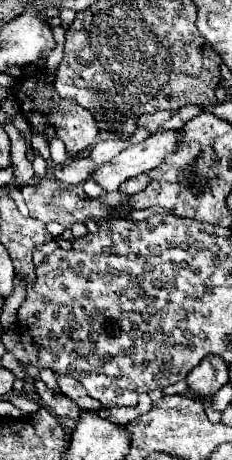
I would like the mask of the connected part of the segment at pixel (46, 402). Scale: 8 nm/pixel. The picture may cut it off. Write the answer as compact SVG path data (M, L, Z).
M37 380L37 382L35 382L35 390L37 390L37 394L39 394L39 398L41 398L43 406L45 406L45 408L49 408L55 416L79 418L79 408L77 408L77 406L75 406L67 396L57 394L57 392L53 392L53 390L45 388L41 380Z

